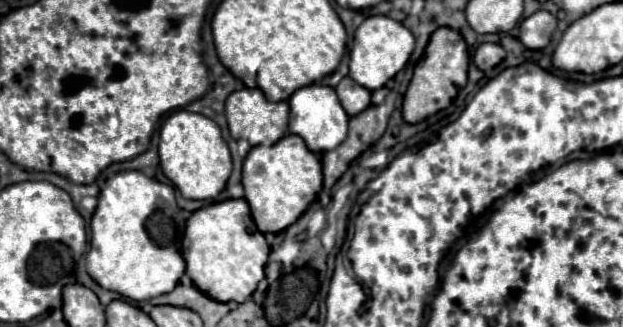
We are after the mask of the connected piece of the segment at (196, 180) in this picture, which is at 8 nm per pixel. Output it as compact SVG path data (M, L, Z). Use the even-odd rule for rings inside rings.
M184 109L174 111L166 117L160 129L158 153L164 175L186 199L216 199L226 187L226 181L232 171L230 149L222 139L220 127L212 119Z

